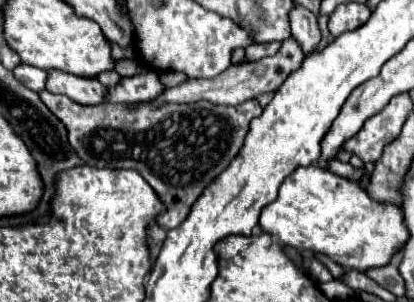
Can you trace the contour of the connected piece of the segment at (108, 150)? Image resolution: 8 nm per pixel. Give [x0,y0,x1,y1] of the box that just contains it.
[38,91,262,229]

